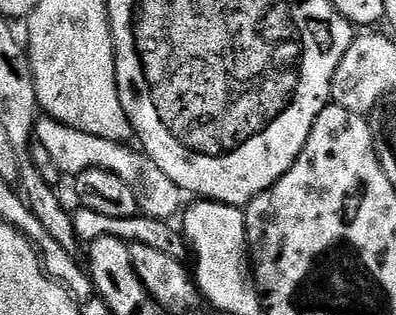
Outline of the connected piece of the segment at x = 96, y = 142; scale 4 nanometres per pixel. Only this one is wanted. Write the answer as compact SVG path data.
M47 116L37 117L34 138L50 152L51 159L64 176L75 176L87 169L106 169L120 177L133 190L141 215L172 220L185 205L185 191L174 184L174 180L170 180L170 176L166 176L166 172L157 168L139 149L131 150L131 145L91 135L90 132L80 131L70 124Z

